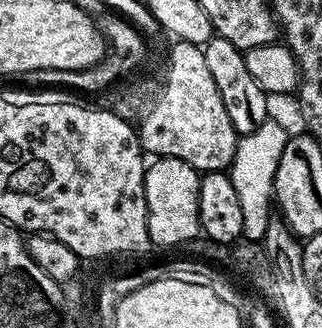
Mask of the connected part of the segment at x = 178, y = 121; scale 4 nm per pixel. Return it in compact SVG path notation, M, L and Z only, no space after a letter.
M172 42L171 56L167 59L167 88L151 104L151 110L142 116L137 127L139 142L146 154L164 159L180 159L200 173L227 171L235 160L235 147L240 141L225 113L225 101L217 93L217 85L209 74L209 64L205 61L203 47L198 43Z

